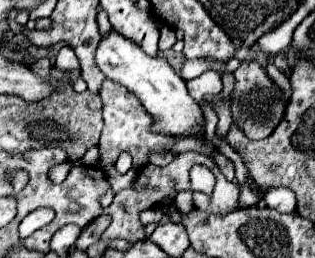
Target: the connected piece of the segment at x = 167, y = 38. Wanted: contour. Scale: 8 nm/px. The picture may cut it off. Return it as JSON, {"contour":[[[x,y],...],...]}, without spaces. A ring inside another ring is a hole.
{"contour":[[[162,25],[162,27],[160,27],[160,43],[158,43],[160,51],[168,51],[168,49],[172,49],[174,43],[176,43],[174,29],[168,27],[168,25]]]}

